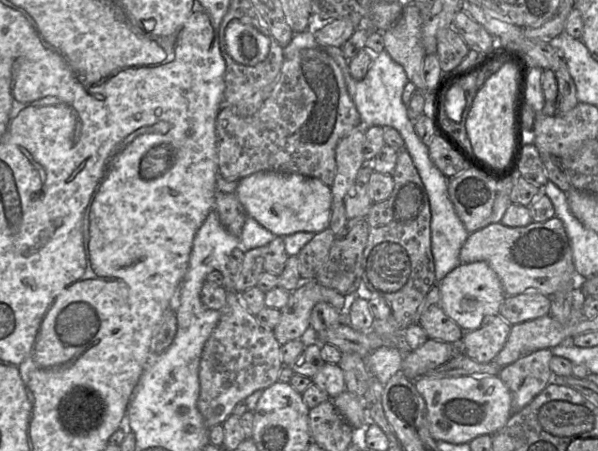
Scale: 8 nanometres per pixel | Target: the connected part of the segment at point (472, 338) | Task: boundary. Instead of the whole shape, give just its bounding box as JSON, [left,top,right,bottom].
[459,315,511,363]

